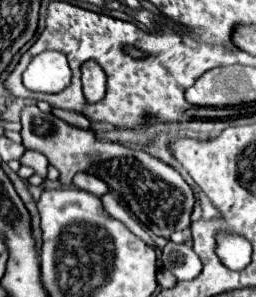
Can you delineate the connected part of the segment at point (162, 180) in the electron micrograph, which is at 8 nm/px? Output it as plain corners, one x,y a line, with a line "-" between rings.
25,106
21,110
22,128
20,134
23,138
23,146
29,148
29,150
37,150
37,152
45,154
49,164
55,166
61,172
61,178
59,178
61,184
71,186
71,180
77,172
93,174
93,176
101,178
109,186
109,192
119,196
119,200
127,204
127,208
137,216
137,220
141,224
145,224
149,230
153,230
157,236
169,238
173,232
189,228
189,224
191,224
189,216
191,216
191,208
193,208
193,192
175,168
165,164
163,160
147,154
145,150
133,150
133,148
127,148
123,144
97,140
93,130
83,130
83,128
77,128
77,126
71,126
71,124
59,120
53,114
33,114
33,110
39,110
39,108
37,106

